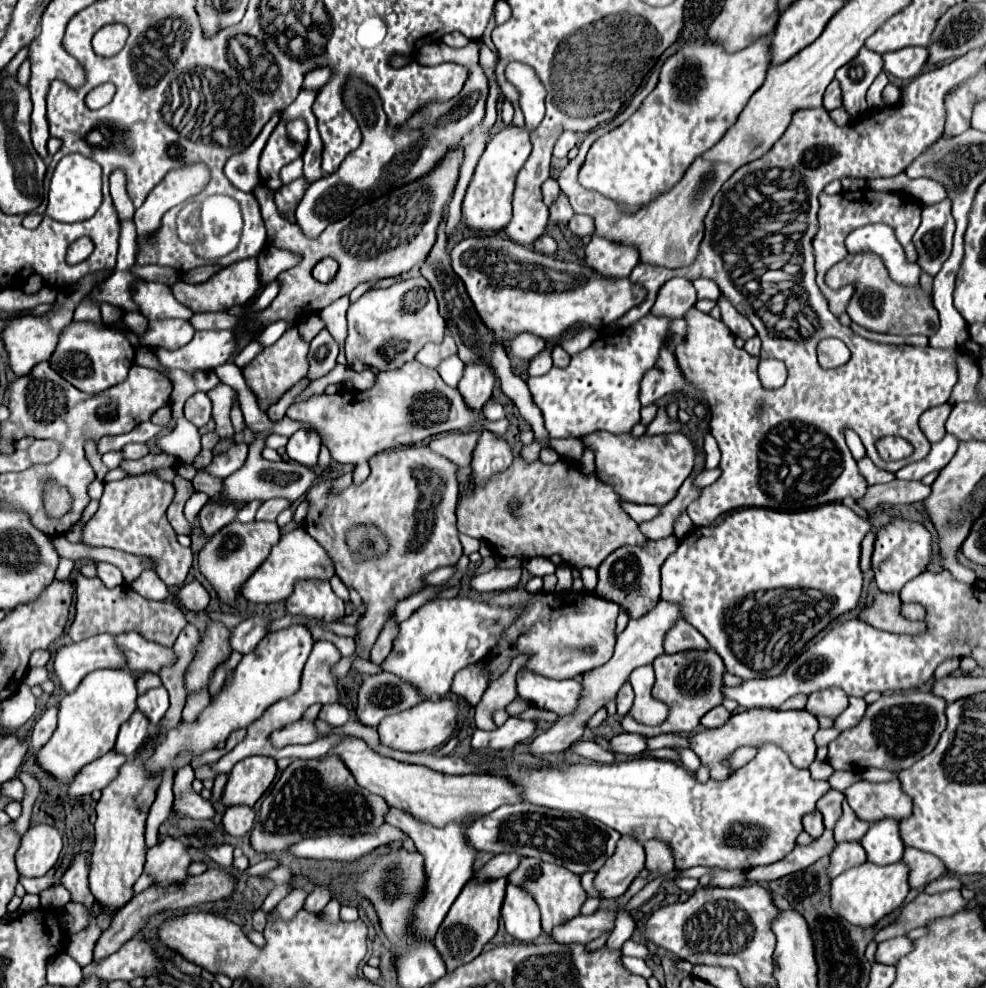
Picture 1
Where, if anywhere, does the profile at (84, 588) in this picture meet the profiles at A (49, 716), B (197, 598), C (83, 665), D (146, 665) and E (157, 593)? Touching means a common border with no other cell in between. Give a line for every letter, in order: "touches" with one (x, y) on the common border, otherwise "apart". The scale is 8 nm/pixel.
A: apart
B: touches (178, 604)
C: touches (94, 635)
D: touches (144, 637)
E: touches (165, 599)

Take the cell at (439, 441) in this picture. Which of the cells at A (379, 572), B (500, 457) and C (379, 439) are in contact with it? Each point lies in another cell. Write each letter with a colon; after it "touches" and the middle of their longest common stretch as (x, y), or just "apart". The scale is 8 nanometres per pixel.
A: touches (441, 455)
B: touches (474, 449)
C: touches (446, 431)

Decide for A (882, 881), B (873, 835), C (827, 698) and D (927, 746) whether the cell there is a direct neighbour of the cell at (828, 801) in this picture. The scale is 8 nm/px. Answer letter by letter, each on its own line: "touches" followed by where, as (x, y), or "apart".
A: apart
B: apart
C: apart
D: apart

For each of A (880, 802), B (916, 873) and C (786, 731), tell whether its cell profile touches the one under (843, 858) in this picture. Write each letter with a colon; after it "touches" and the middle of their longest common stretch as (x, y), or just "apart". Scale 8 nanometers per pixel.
A: apart
B: apart
C: apart

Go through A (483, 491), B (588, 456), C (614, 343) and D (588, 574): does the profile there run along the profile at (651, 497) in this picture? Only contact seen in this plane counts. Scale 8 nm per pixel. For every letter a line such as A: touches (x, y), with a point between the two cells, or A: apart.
A: touches (609, 484)
B: touches (594, 457)
C: touches (606, 431)
D: apart

